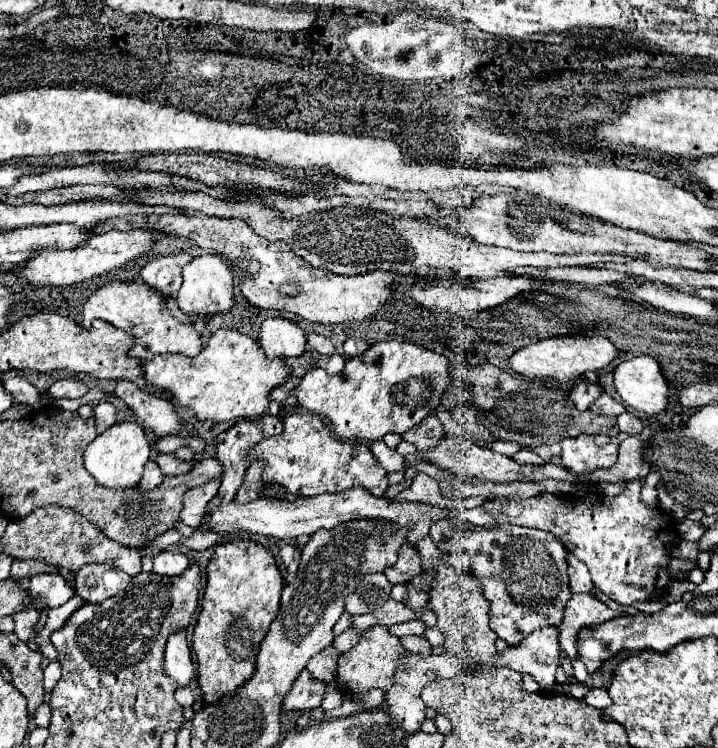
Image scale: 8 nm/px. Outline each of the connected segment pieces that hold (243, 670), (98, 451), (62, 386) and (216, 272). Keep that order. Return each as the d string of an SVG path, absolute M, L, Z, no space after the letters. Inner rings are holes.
M230 540L216 546L206 568L206 592L192 634L198 662L198 684L204 702L218 702L254 672L258 646L276 618L284 578L274 556L252 540Z
M122 422L110 426L104 434L96 436L84 452L84 468L104 488L132 488L140 482L142 470L150 460L151 444L144 429L136 422Z
M74 378L58 380L46 390L46 394L52 396L52 398L80 398L86 392L88 392L86 384L82 380L74 380Z
M206 254L198 256L182 270L182 286L176 294L178 308L188 314L220 314L228 312L234 304L234 282L240 278L242 270L246 270L246 262L242 262L238 268L228 266L220 256Z

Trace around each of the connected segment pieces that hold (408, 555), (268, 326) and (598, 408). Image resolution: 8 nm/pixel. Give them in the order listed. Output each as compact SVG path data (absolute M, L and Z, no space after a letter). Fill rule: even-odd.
M404 544L400 548L400 554L398 554L398 562L394 566L390 566L384 574L388 576L390 584L408 584L412 582L412 578L420 576L422 568L420 568L420 558L418 558L418 552Z
M266 318L260 326L258 344L268 358L302 356L306 352L306 334L286 318Z
M602 392L602 394L598 396L598 400L590 406L590 410L596 412L596 414L602 414L602 416L618 416L618 414L626 412L626 406L620 404L620 402L616 402L616 400L614 400L612 396L608 396L606 392Z

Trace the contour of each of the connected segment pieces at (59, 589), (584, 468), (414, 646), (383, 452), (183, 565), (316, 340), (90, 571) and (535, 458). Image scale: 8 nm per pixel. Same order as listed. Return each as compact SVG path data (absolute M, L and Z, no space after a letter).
M60 574L32 576L30 590L32 590L32 598L36 598L36 602L44 602L44 610L58 608L74 596L74 590L68 586L68 582Z
M580 434L576 438L564 438L560 462L576 476L592 474L598 468L610 468L616 462L618 444L610 436Z
M407 636L399 638L403 647L412 652L412 654L424 654L428 656L432 652L432 646L423 637L420 636Z
M382 440L374 442L374 444L370 446L370 450L372 450L372 454L376 456L376 460L384 466L386 472L400 472L400 470L404 470L404 464L406 464L404 458L402 458L396 450L388 448Z
M178 550L160 552L154 556L154 572L162 576L178 576L188 568L188 558Z
M310 334L308 336L308 350L316 350L316 352L320 352L324 356L330 356L330 354L334 354L334 344L324 336Z
M88 564L76 572L76 594L86 602L100 604L126 590L132 576L104 564Z
M520 450L520 452L516 452L516 454L514 454L514 460L516 460L518 464L538 464L538 466L546 464L546 460L542 460L538 454L534 454L534 452L530 452L530 450Z

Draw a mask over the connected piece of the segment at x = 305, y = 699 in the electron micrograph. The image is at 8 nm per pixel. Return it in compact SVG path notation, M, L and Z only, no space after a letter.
M302 670L294 680L292 690L284 696L282 710L296 710L296 712L310 712L322 704L326 684L316 680L308 670Z

